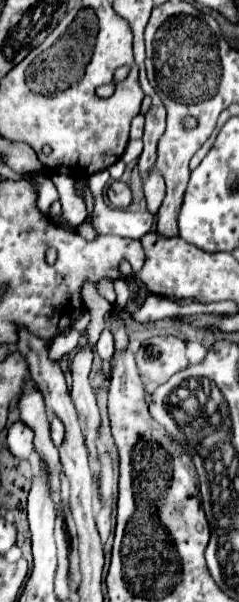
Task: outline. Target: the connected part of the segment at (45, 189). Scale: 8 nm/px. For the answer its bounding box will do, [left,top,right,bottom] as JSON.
[31,175,59,215]

